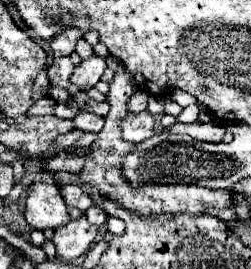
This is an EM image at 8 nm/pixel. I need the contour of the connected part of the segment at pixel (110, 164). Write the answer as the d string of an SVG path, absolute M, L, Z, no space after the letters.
M117 67L115 71L115 77L111 81L111 89L109 89L109 95L107 95L107 101L111 105L111 113L105 117L107 123L101 131L101 137L91 143L89 149L75 149L75 151L69 151L67 155L77 155L81 153L81 157L85 159L85 165L79 173L75 173L81 183L91 189L93 195L99 195L99 197L105 197L105 199L111 199L115 201L117 205L121 205L123 209L139 215L139 217L153 217L153 215L181 215L181 213L189 213L189 215L201 215L201 213L209 213L211 209L233 209L235 203L233 203L233 191L227 191L227 189L219 189L219 191L213 191L213 189L205 189L205 187L199 187L199 185L183 185L183 183L177 183L177 185L165 185L165 183L145 183L145 185L137 185L133 187L125 177L123 177L123 165L121 161L125 159L125 153L133 151L135 145L133 143L127 143L123 137L121 137L121 121L125 121L127 117L127 101L129 97L137 91L137 85L133 81L133 77L123 69L123 67Z

